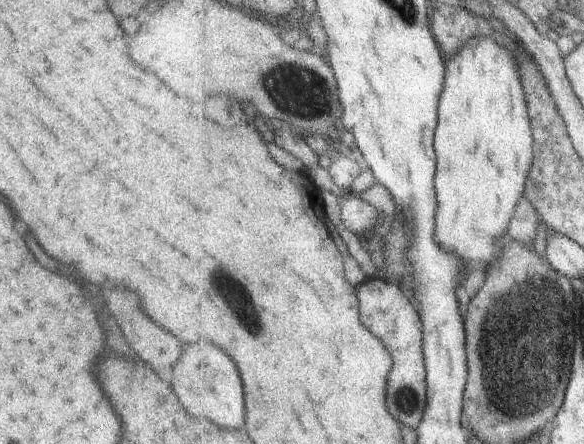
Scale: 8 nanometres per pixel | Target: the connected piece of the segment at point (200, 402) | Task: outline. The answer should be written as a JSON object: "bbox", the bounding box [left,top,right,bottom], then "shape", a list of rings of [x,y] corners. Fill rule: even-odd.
{"bbox":[173,344,247,428],"shape":[[[215,344],[185,346],[177,366],[173,368],[173,376],[173,390],[181,406],[195,418],[213,418],[213,422],[223,428],[243,428],[247,424],[243,378],[239,366],[223,348]]]}

